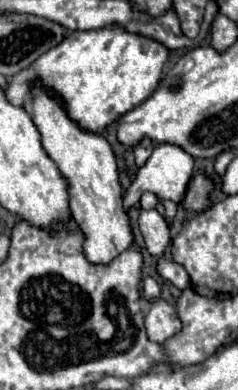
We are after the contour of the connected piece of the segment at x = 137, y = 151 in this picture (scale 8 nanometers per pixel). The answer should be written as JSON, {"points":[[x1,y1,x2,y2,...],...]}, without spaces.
{"points":[[144,138,142,139,134,148,133,154,135,158,135,164,137,167,141,167,145,164,147,159,152,154,154,148,154,144,150,139]]}

